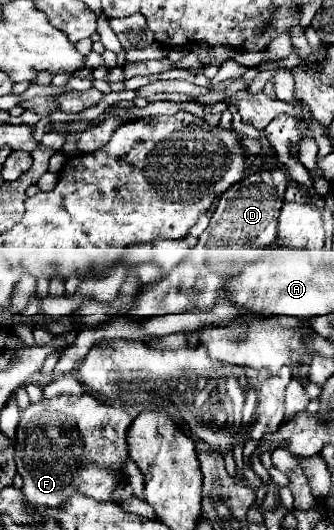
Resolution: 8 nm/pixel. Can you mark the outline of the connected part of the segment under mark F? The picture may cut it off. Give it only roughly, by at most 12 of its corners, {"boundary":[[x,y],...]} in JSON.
{"boundary":[[86,393],[24,409],[24,497],[112,501],[134,417]]}

